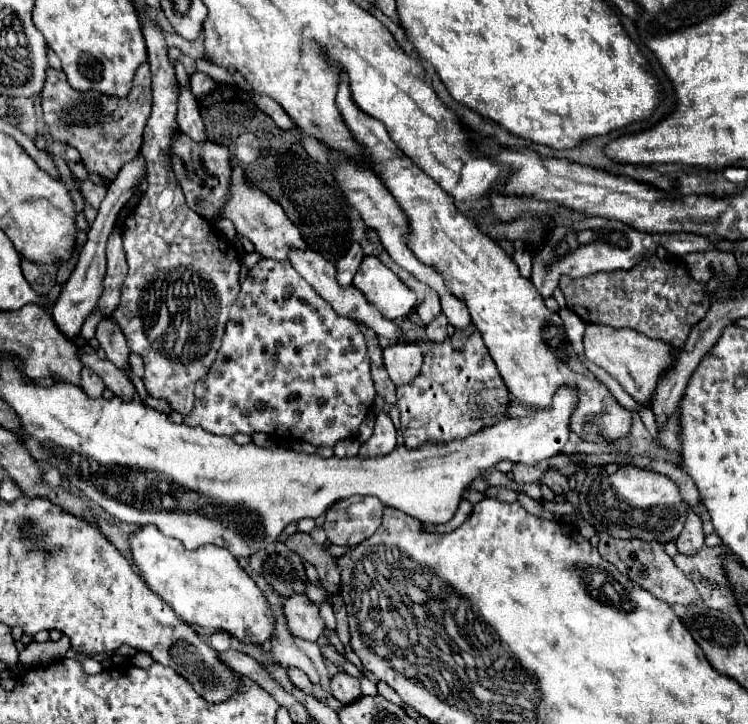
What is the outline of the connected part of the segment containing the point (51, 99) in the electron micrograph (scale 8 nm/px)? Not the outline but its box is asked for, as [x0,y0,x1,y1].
[41,62,151,180]

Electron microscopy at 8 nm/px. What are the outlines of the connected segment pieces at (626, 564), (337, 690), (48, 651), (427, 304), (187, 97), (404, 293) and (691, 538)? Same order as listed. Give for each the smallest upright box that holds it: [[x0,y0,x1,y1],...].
[[597,532,699,606],[331,672,361,704],[19,636,71,668],[417,292,441,324],[177,86,207,138],[353,256,417,320],[677,510,703,554]]

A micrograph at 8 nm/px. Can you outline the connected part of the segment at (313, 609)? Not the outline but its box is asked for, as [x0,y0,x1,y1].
[283,594,325,640]

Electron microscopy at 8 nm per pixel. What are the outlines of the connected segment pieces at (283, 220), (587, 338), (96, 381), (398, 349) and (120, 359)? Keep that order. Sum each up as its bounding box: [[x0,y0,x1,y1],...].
[[221,168,305,260],[583,324,671,402],[81,368,105,396],[383,342,423,386],[95,318,129,376]]

